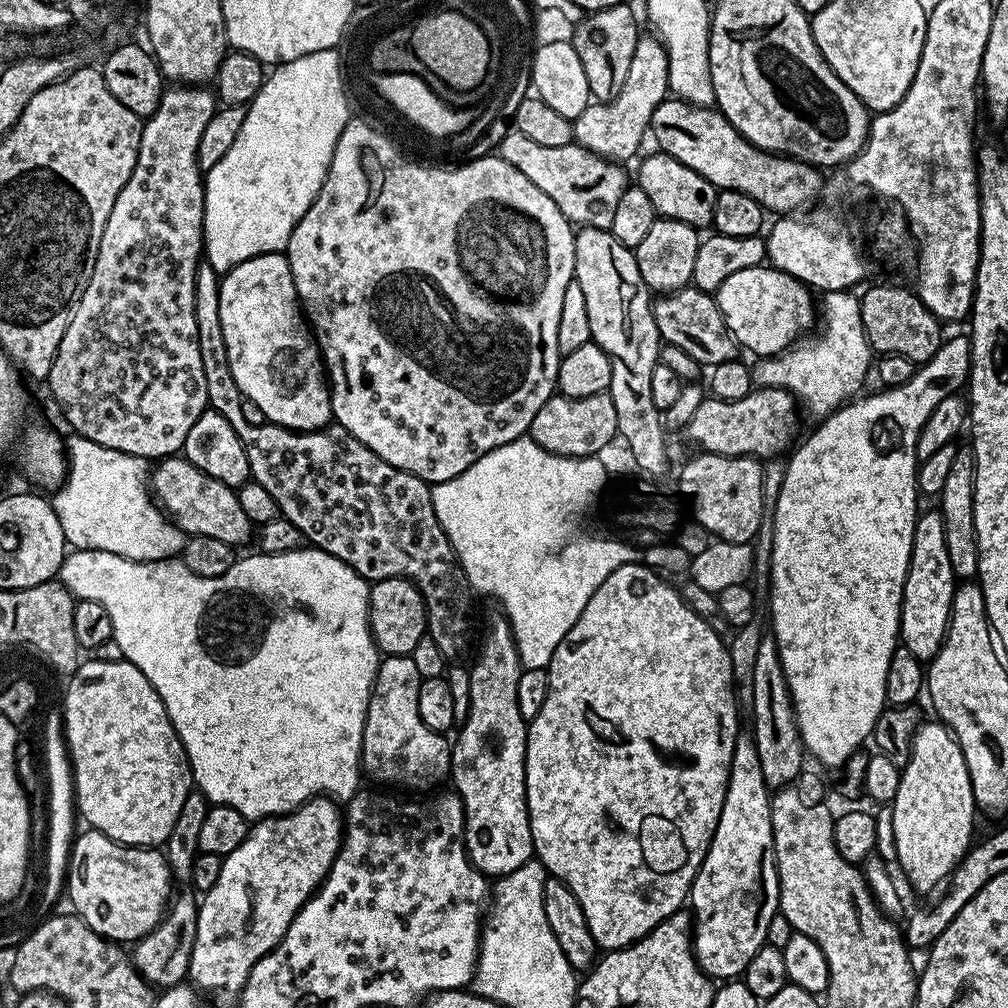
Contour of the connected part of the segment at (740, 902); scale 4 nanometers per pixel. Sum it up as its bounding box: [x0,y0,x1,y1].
[690,730,780,982]

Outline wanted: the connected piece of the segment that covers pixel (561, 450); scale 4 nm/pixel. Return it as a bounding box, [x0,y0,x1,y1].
[527,392,618,456]

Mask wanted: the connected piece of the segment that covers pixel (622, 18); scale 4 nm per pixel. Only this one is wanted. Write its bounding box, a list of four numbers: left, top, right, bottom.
[570,2,640,103]

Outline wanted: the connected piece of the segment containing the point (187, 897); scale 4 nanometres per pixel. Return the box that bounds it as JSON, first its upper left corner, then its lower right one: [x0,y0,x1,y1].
[130,891,200,990]

